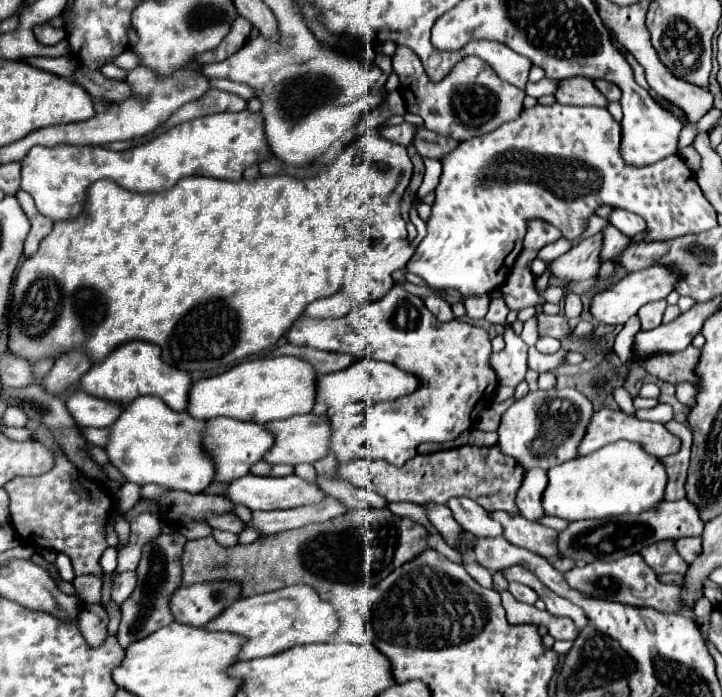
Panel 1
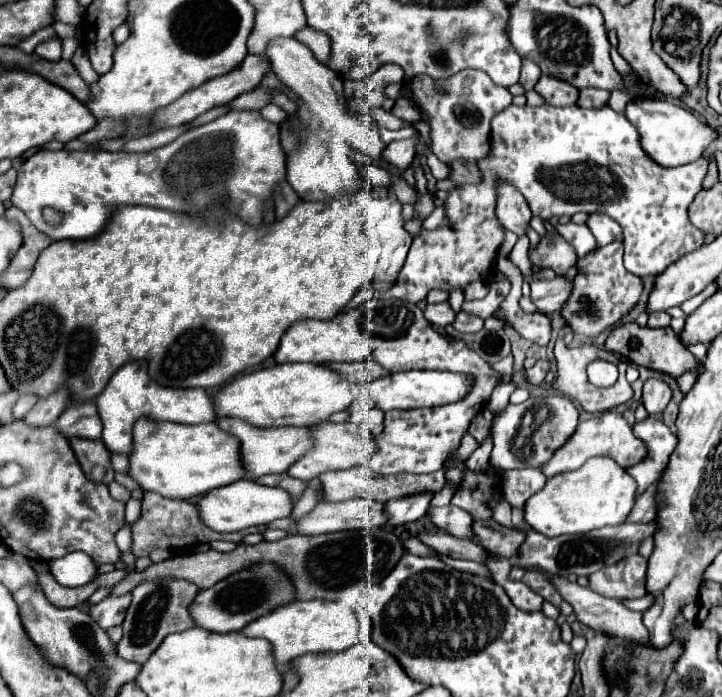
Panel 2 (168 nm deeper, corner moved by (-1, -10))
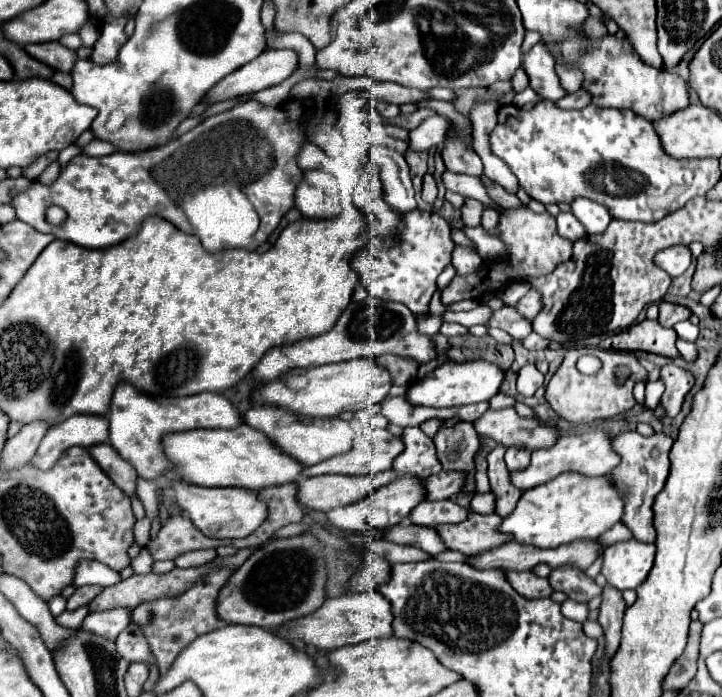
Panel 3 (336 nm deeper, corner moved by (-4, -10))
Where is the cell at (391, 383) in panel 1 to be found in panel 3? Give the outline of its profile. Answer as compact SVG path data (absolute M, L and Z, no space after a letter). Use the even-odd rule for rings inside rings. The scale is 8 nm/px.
M475 360L475 362L445 362L431 370L423 382L417 382L409 386L405 392L405 400L413 406L435 406L435 408L451 408L451 406L465 406L465 404L477 404L483 400L489 400L499 392L499 386L503 382L503 370L487 360Z

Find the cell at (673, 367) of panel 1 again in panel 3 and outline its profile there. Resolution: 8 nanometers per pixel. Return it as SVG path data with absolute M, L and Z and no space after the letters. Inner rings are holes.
M643 320L639 324L629 326L627 330L605 338L599 346L611 350L643 350L651 354L659 354L665 358L679 358L679 350L675 346L677 334L671 328L663 328L655 320Z

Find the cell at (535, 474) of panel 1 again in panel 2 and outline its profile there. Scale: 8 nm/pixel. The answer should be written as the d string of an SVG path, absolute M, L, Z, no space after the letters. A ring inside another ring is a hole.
M536 468L506 470L502 474L502 494L504 498L522 510L522 502L536 494L546 484L546 476Z

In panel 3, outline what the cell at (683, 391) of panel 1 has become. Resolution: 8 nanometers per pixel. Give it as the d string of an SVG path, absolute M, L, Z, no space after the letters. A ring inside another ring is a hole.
M677 340L677 348L681 350L681 356L685 362L695 362L699 358L699 352L695 348L695 344L691 342L683 342L683 340Z

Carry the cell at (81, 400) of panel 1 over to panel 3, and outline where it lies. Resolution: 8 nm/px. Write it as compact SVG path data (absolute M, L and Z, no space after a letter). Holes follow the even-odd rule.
M77 414L73 418L67 418L61 426L49 428L31 462L39 470L47 470L57 462L57 458L67 448L71 446L89 448L95 444L103 444L107 440L107 434L109 434L109 422L105 416Z

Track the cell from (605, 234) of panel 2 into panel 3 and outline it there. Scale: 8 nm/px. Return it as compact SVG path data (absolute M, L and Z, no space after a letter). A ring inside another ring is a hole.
M577 198L571 204L571 208L573 208L575 218L585 226L587 234L601 234L601 230L607 230L609 222L613 220L611 214L603 206L587 198Z

